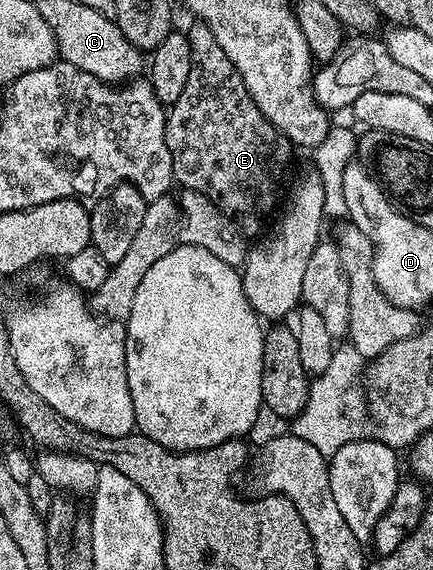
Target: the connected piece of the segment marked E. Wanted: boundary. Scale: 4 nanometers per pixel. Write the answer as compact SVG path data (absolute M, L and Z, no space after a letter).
M195 23L192 29L186 30L186 35L191 52L189 79L185 82L185 91L181 91L181 95L169 106L165 127L165 143L173 159L175 181L181 183L183 189L195 189L205 195L222 213L236 218L263 213L275 201L275 188L291 157L292 146L256 107L237 67L221 51L209 27Z

